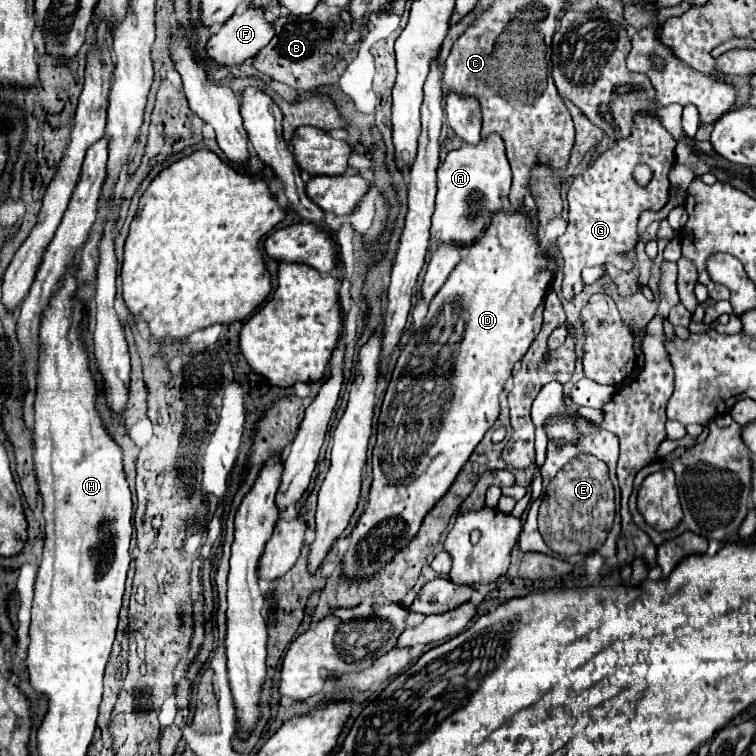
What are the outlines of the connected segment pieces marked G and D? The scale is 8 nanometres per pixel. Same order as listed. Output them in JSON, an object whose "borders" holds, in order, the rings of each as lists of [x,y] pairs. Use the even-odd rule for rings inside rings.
{"borders":[[[[655,109],[637,111],[627,139],[615,141],[607,151],[603,151],[591,167],[573,177],[567,193],[569,201],[569,227],[559,239],[559,251],[565,259],[563,267],[563,297],[573,299],[585,287],[581,279],[583,267],[611,263],[621,271],[633,269],[633,259],[625,253],[635,249],[639,241],[639,215],[643,211],[659,211],[669,201],[669,179],[667,173],[673,167],[675,139],[657,119]],[[645,163],[653,169],[651,183],[641,189],[633,181],[635,165]]],[[[509,209],[509,211],[497,211],[493,213],[491,225],[487,227],[485,235],[481,239],[477,239],[475,243],[467,245],[467,253],[465,257],[457,263],[457,267],[453,269],[453,275],[449,275],[449,279],[445,281],[445,287],[441,287],[441,291],[433,297],[431,305],[429,305],[429,313],[425,317],[425,323],[421,327],[421,331],[403,347],[397,365],[393,369],[393,377],[391,383],[387,387],[385,399],[383,399],[383,407],[381,407],[381,415],[379,415],[379,427],[377,427],[377,445],[373,449],[373,485],[371,485],[371,493],[369,493],[369,503],[365,513],[361,515],[357,527],[351,533],[351,545],[345,553],[345,563],[343,563],[343,571],[347,577],[371,577],[375,575],[381,567],[385,567],[393,555],[403,549],[419,531],[423,517],[429,513],[429,509],[447,493],[447,489],[451,487],[451,483],[455,481],[457,473],[461,471],[461,467],[465,465],[465,461],[469,459],[469,455],[473,453],[473,449],[479,445],[479,441],[483,439],[483,435],[493,427],[493,423],[499,417],[499,393],[503,391],[505,381],[511,377],[511,371],[515,367],[515,363],[527,353],[529,345],[533,343],[537,331],[541,329],[541,313],[543,313],[543,299],[549,291],[549,285],[553,281],[553,271],[549,267],[549,257],[547,253],[539,253],[539,239],[537,233],[531,231],[535,217],[525,209]]]]}

